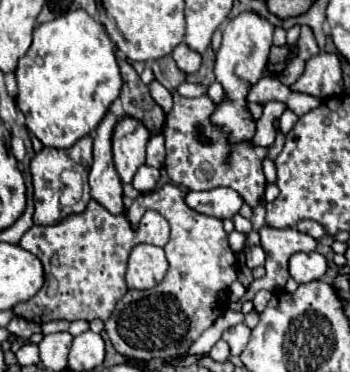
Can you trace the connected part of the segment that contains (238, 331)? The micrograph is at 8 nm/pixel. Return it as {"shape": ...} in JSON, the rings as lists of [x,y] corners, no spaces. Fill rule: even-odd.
{"shape":[[[236,324],[236,326],[228,328],[222,338],[230,344],[230,352],[232,352],[234,356],[238,356],[238,354],[246,348],[246,344],[248,344],[250,328],[248,328],[246,324]]]}

